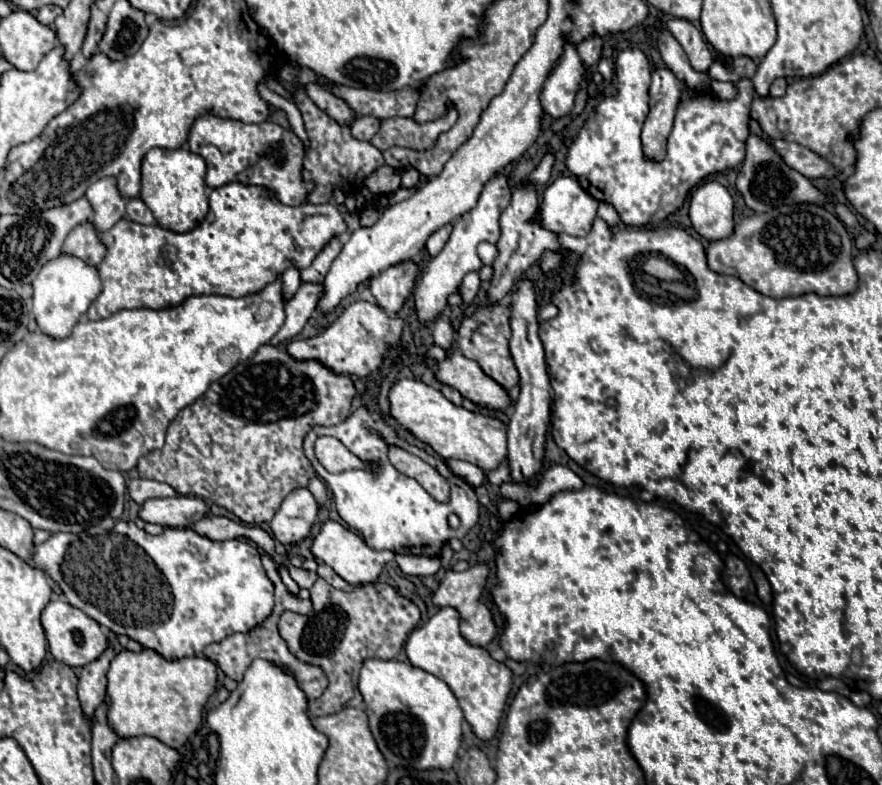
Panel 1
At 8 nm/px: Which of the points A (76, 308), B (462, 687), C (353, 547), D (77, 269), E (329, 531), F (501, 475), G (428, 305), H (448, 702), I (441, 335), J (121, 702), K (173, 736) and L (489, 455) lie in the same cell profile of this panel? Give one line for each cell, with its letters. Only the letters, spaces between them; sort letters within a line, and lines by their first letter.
A D
B
C E
F
G
H
I
J K
L

